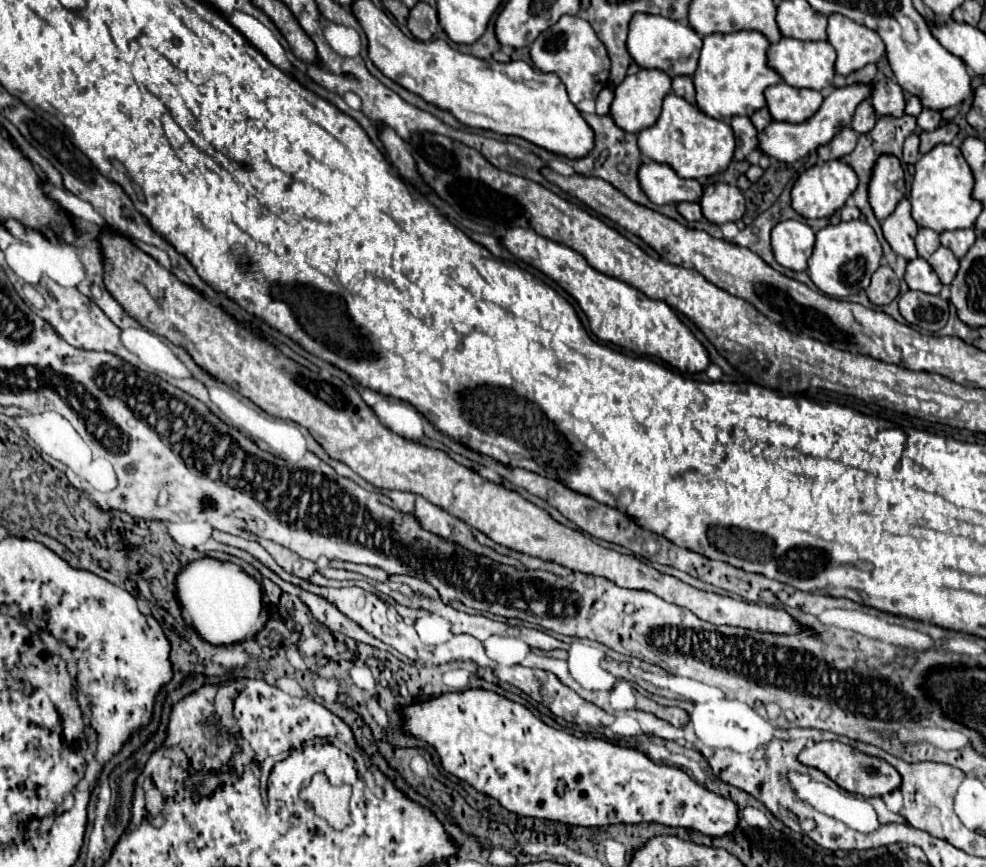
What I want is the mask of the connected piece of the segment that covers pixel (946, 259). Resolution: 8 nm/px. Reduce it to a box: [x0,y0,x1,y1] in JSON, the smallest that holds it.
[928,245,958,285]

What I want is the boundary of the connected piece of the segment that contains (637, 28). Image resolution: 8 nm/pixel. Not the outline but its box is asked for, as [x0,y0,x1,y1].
[628,13,702,77]

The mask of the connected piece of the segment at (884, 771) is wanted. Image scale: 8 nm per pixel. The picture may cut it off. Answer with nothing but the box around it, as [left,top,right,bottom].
[798,741,900,797]

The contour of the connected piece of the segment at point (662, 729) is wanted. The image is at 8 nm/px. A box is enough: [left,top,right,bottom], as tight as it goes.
[638,711,688,741]

